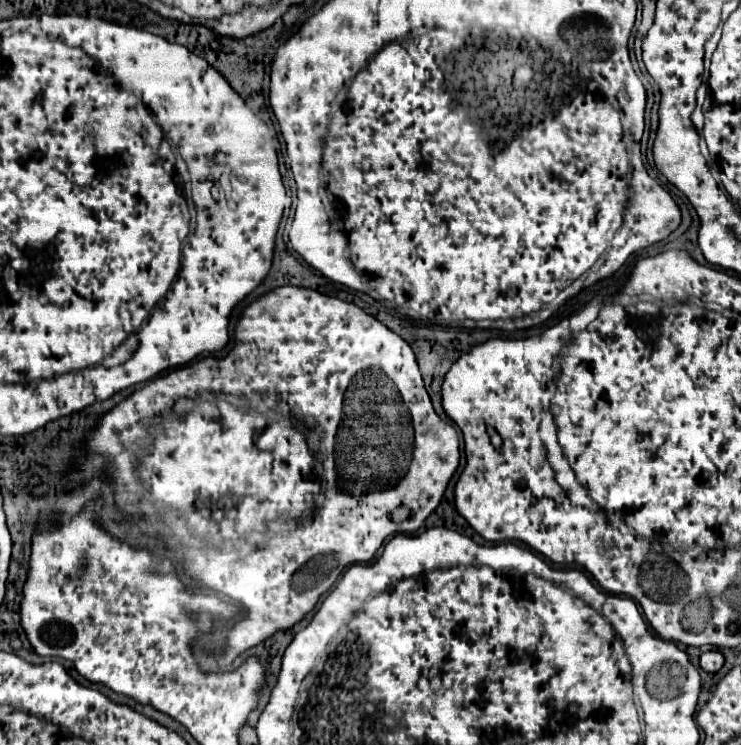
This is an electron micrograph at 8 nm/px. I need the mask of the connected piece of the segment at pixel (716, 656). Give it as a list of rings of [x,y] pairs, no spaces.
[[[707,651],[701,655],[701,669],[717,673],[721,667],[723,667],[723,655],[719,651]]]

